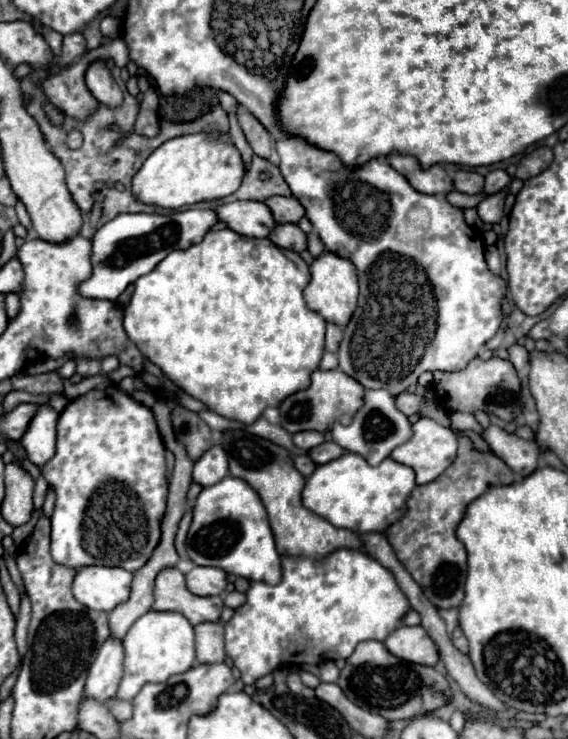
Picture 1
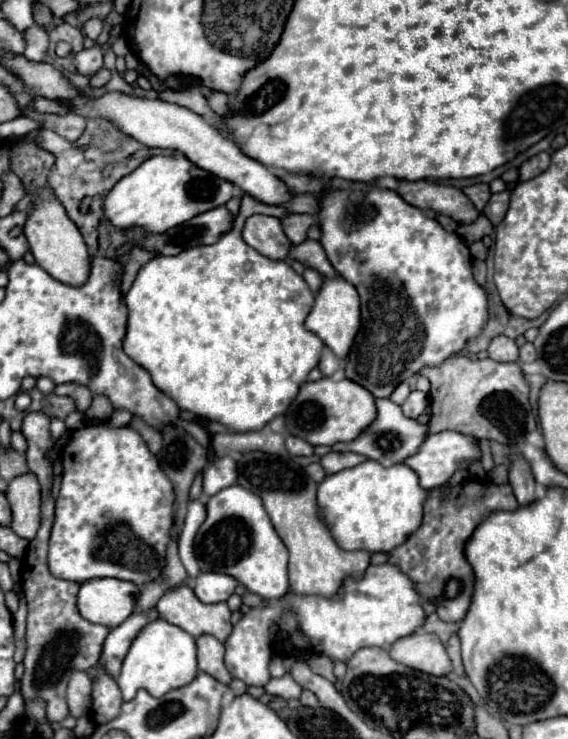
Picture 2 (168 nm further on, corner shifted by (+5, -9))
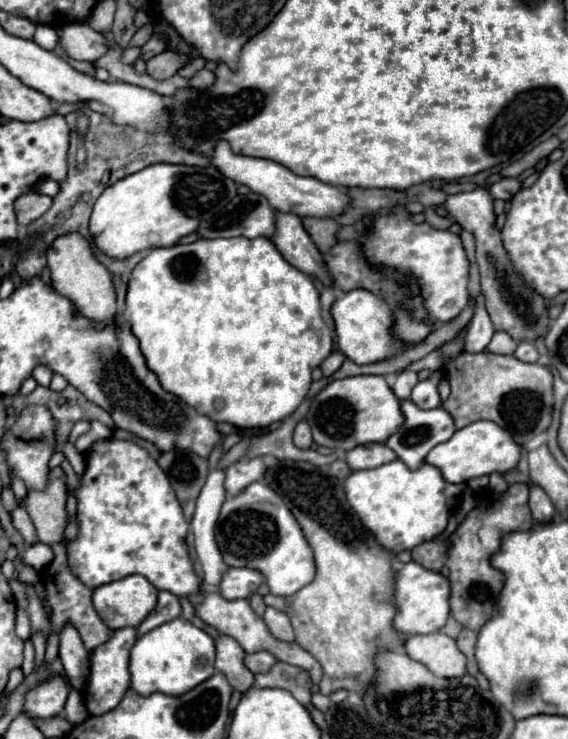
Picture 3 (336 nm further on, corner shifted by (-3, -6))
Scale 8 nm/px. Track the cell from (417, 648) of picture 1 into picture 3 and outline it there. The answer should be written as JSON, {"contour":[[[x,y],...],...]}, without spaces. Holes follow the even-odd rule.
{"contour":[[[442,632],[410,636],[406,654],[440,678],[460,678],[466,674],[466,656],[458,650],[456,640]]]}

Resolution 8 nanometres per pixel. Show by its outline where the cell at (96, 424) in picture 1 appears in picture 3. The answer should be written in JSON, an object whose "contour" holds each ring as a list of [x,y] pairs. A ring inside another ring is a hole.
{"contour":[[[104,440],[94,444],[86,456],[86,470],[82,474],[82,484],[76,490],[78,496],[78,524],[80,532],[74,542],[68,542],[68,560],[72,572],[90,588],[98,588],[102,584],[140,574],[148,578],[158,590],[168,590],[176,596],[192,596],[200,590],[200,576],[194,572],[194,564],[188,554],[186,534],[188,522],[180,512],[180,502],[172,496],[172,486],[156,460],[150,454],[126,440]]]}

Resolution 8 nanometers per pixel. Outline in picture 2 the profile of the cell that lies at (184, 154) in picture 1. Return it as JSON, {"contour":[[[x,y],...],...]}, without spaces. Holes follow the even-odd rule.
{"contour":[[[160,155],[146,159],[130,175],[122,177],[104,201],[104,213],[114,227],[130,229],[142,227],[150,233],[168,231],[188,219],[222,207],[232,199],[234,185],[216,175],[208,175],[204,169],[196,167],[184,155]]]}

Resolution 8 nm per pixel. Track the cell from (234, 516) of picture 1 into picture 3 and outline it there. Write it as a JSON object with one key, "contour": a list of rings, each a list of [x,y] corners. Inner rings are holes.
{"contour":[[[264,482],[250,484],[240,496],[230,496],[216,528],[224,562],[236,568],[254,568],[264,574],[270,592],[276,596],[292,596],[314,580],[314,552],[302,534],[294,514],[286,510],[284,500]]]}

